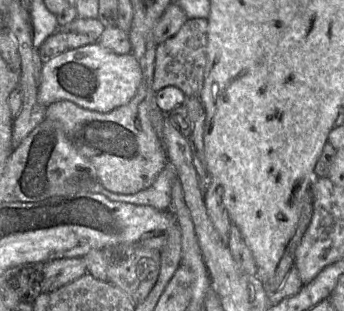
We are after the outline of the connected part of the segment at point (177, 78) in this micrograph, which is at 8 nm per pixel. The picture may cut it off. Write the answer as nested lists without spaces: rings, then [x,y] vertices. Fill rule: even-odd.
[[[190,18],[171,38],[157,45],[152,89],[154,94],[167,86],[180,88],[186,96],[199,97],[207,64],[208,19]]]

